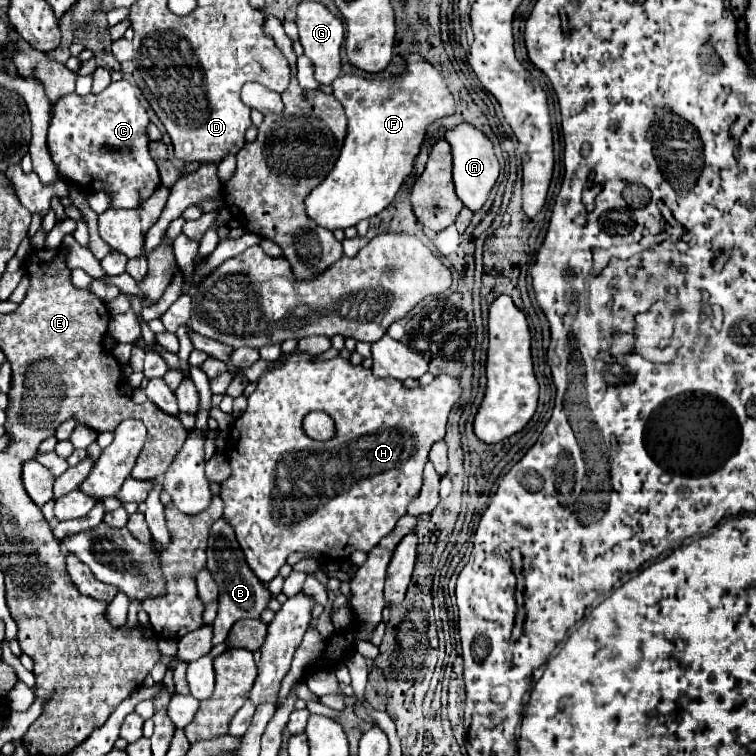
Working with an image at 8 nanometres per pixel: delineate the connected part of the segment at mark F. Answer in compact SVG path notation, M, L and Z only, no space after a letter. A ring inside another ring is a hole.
M419 53L407 55L405 63L407 63L407 73L393 77L391 81L343 75L343 77L337 77L337 81L333 83L333 95L341 101L347 115L347 135L345 135L343 149L335 167L325 177L325 181L319 187L315 187L311 195L305 199L307 215L315 219L317 225L327 227L331 231L347 229L351 225L357 225L361 219L371 219L377 213L381 213L393 201L405 177L413 171L427 127L433 121L455 113L455 99L451 91L447 89L445 79L439 75L439 71Z

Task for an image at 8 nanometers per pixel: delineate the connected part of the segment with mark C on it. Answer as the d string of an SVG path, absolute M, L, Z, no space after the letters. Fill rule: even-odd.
M123 79L111 83L99 95L65 95L53 109L47 145L57 169L65 179L87 191L105 191L113 197L113 207L135 207L149 199L161 185L155 161L149 155L149 137L145 133L149 115L139 103L135 89Z

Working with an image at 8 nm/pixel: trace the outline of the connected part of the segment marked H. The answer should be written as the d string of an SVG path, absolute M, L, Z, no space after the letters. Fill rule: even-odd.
M295 349L291 353L281 353L277 363L279 365L271 365L261 375L261 379L257 381L257 389L249 395L247 411L233 423L231 437L237 437L237 447L227 449L227 457L231 461L233 473L231 473L231 477L227 481L221 483L221 499L225 503L223 517L233 525L233 529L237 533L237 541L239 541L243 553L245 553L247 565L257 575L257 579L261 583L265 583L265 585L271 583L279 575L279 569L285 565L285 559L287 559L289 553L295 553L295 551L299 551L299 553L319 553L327 561L339 561L339 559L345 561L345 559L351 557L353 551L369 553L385 535L389 535L395 529L395 523L399 521L399 517L403 517L407 513L407 505L419 495L421 485L423 485L423 467L429 461L431 445L445 437L447 417L449 417L453 405L461 397L461 383L455 377L449 377L449 375L437 375L429 385L419 385L419 387L407 389L403 383L375 377L371 373L371 369L365 369L363 365L351 365L351 361L343 359L343 357L323 361L323 359L317 359L315 355L307 355L307 353L299 351L299 349ZM311 411L323 411L335 421L337 435L333 439L329 439L329 441L313 441L313 439L309 439L305 435L303 417L307 413L311 413Z

